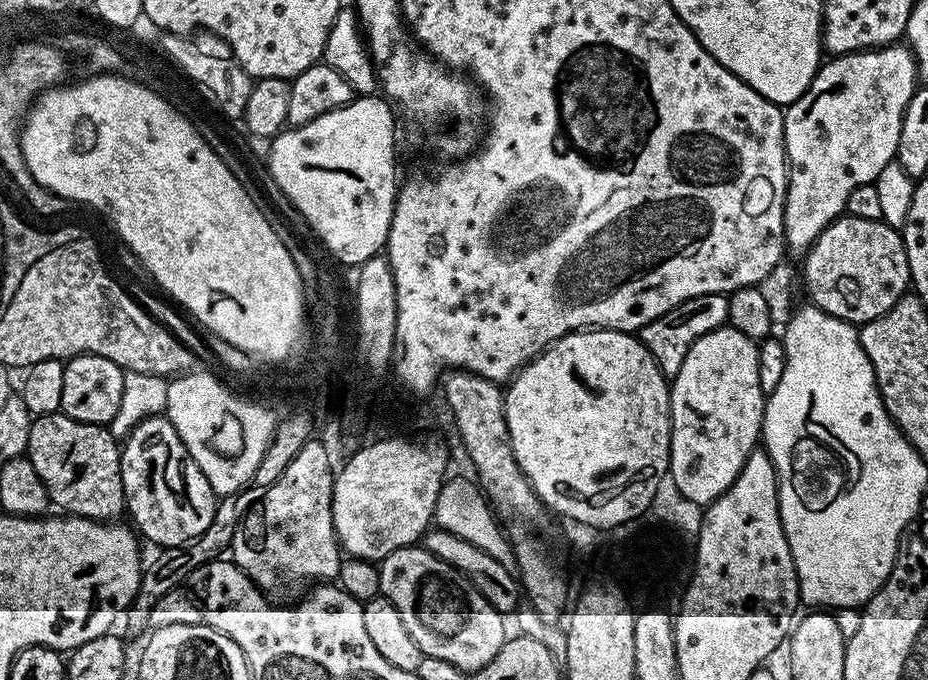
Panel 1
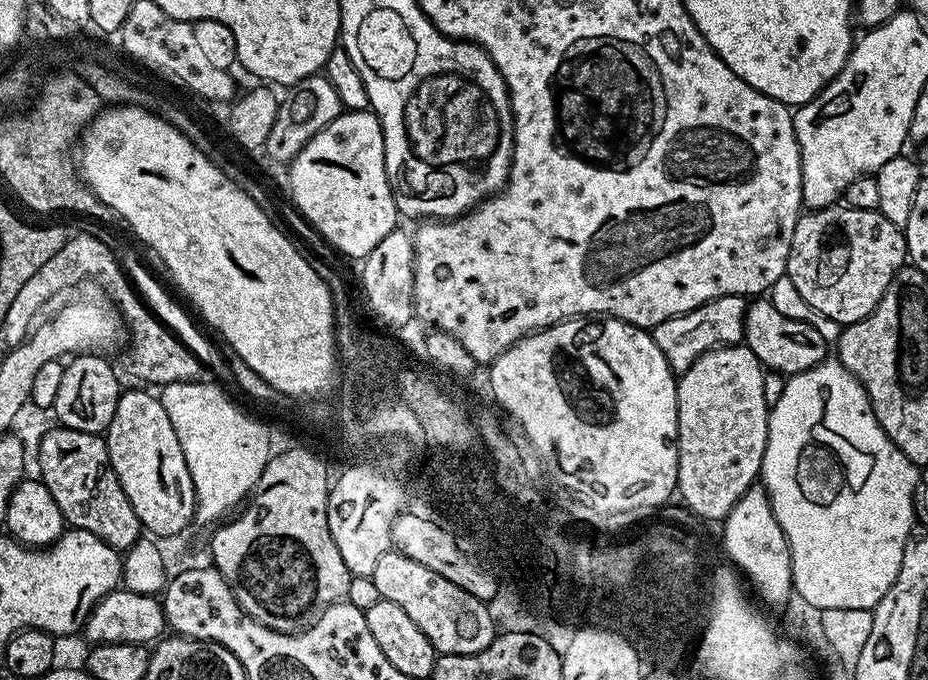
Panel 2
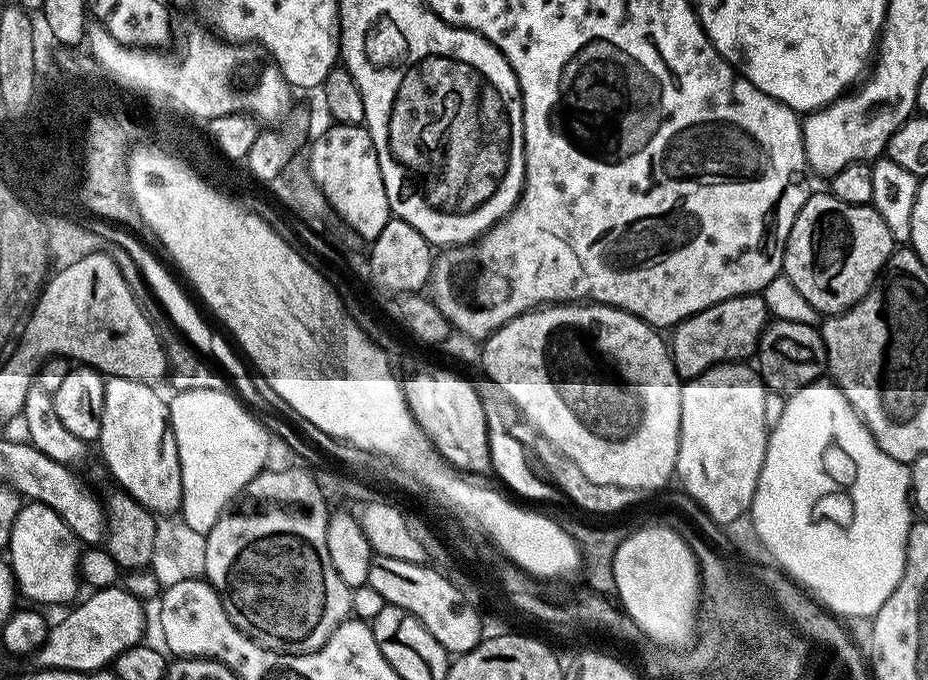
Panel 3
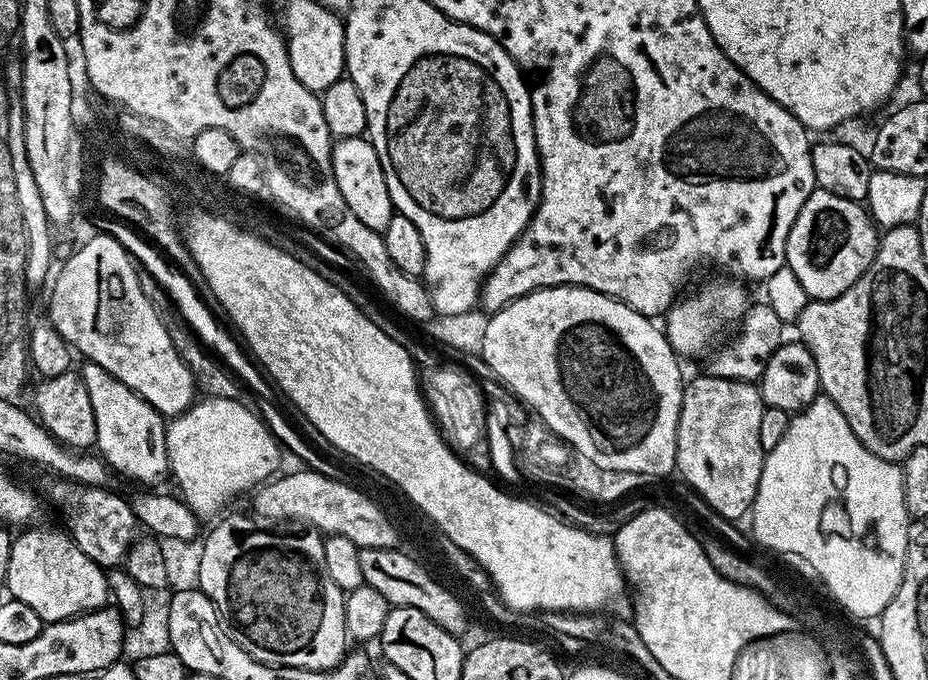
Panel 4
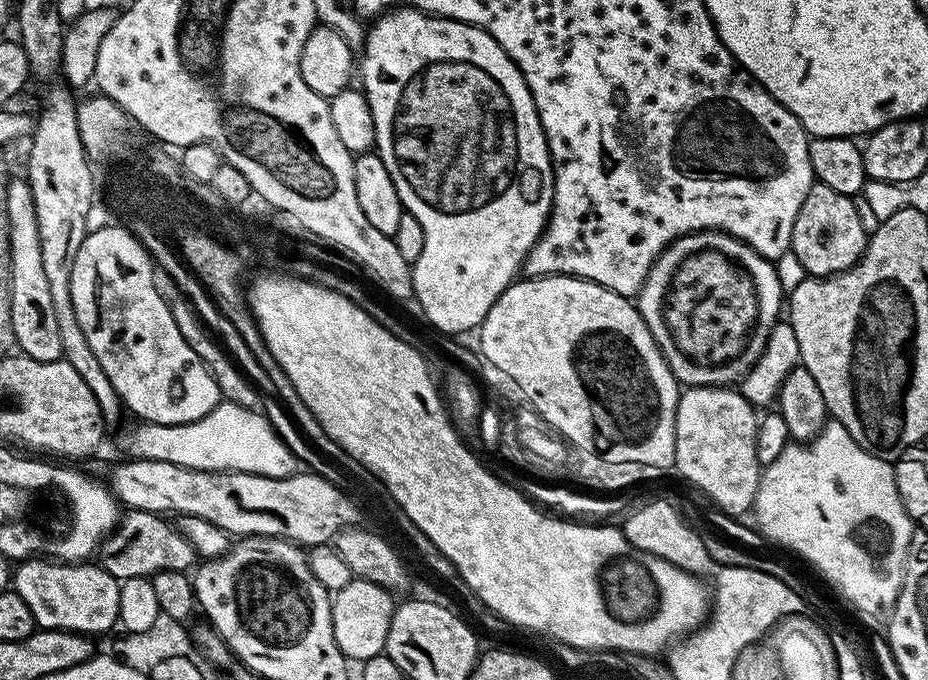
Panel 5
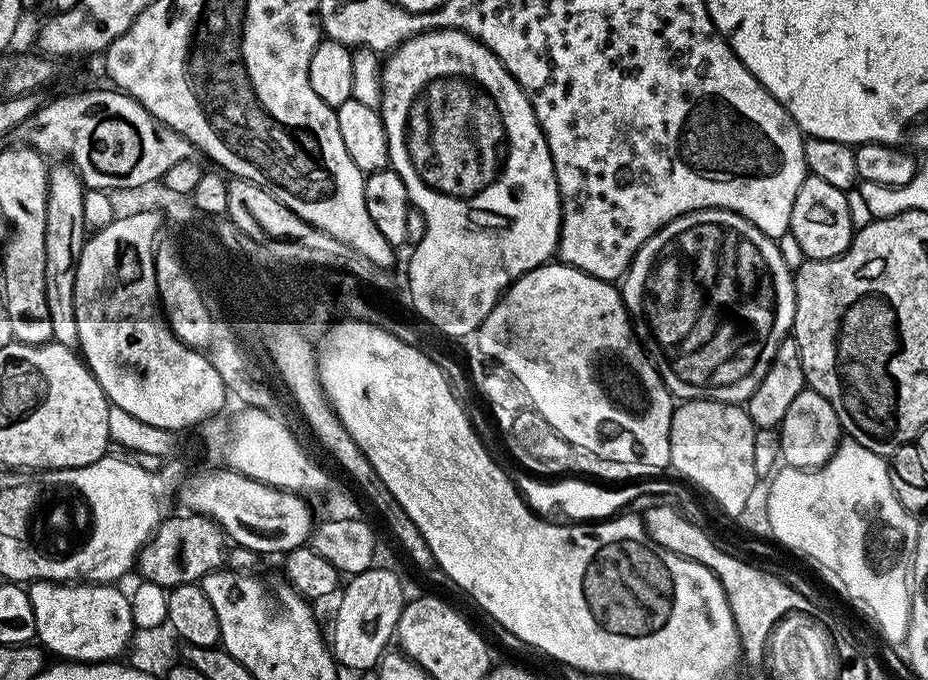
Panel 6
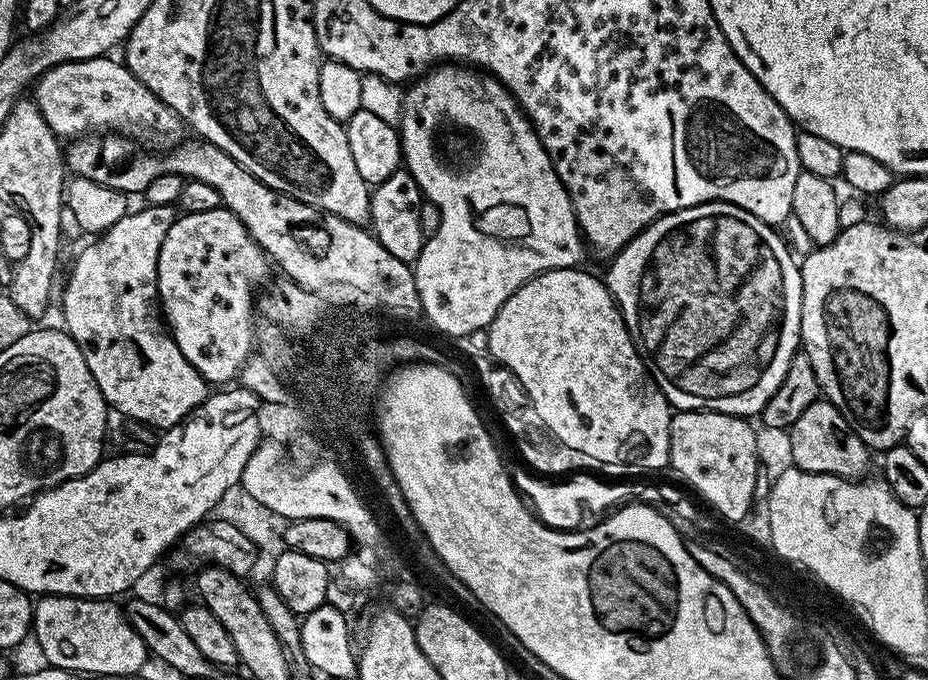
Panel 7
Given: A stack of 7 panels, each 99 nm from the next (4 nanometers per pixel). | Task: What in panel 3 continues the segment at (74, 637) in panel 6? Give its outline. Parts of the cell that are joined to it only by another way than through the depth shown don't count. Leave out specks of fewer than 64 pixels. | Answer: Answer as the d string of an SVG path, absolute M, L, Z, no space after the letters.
M35 502L21 503L18 518L14 518L14 530L10 530L6 559L12 569L12 577L16 579L19 595L23 599L25 596L28 599L25 601L33 605L68 606L81 595L82 545L70 530L70 526L66 526L66 522L62 522L62 518L50 506Z

